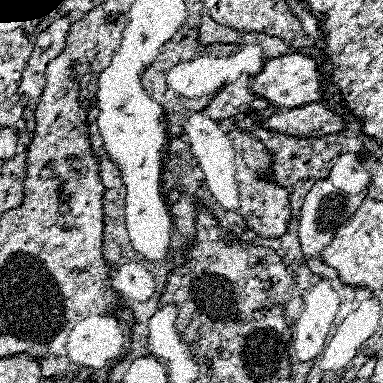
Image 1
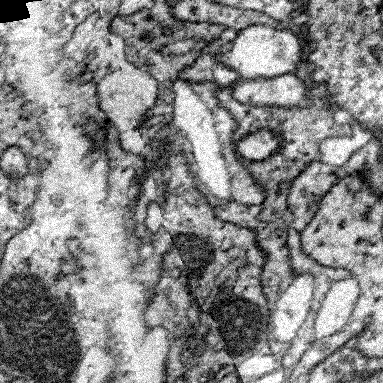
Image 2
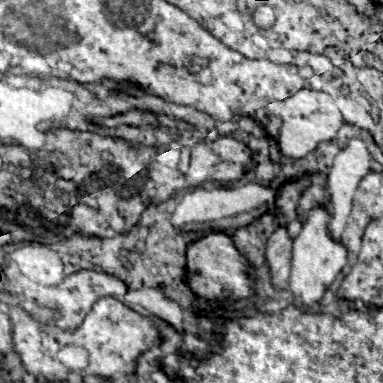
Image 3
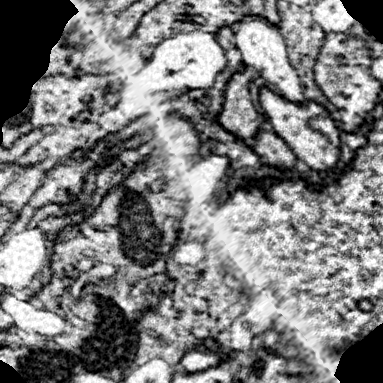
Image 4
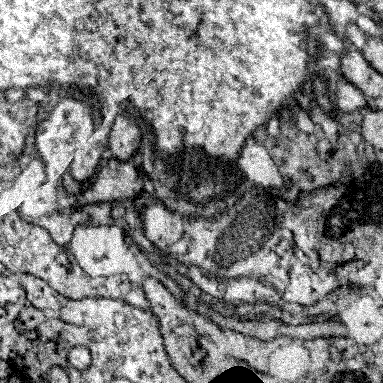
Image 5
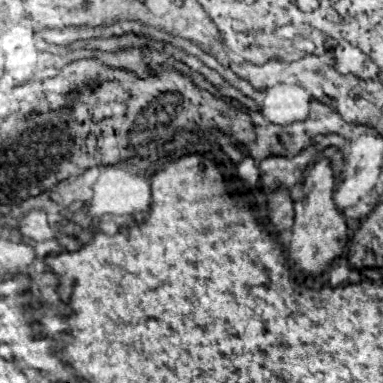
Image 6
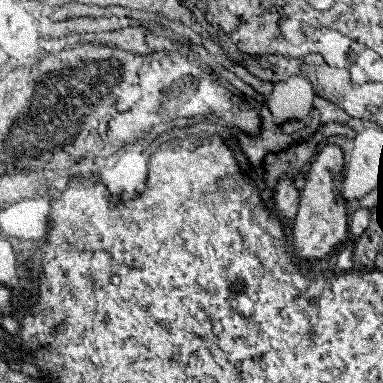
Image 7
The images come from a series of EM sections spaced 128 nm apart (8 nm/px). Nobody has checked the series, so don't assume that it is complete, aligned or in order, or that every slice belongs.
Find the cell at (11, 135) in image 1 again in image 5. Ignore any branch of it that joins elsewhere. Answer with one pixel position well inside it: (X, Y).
(80, 357)

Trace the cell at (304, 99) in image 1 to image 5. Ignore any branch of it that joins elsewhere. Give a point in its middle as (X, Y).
(60, 139)

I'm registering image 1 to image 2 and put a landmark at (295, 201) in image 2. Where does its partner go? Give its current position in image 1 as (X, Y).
(306, 228)

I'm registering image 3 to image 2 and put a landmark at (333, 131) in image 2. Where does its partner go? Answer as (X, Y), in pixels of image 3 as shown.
(223, 338)

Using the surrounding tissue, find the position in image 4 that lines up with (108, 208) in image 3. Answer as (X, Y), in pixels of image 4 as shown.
(156, 295)

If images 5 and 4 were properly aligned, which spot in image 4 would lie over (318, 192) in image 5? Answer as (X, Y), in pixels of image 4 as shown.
(126, 290)

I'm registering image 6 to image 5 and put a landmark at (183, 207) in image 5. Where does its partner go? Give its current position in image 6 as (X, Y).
(210, 162)

